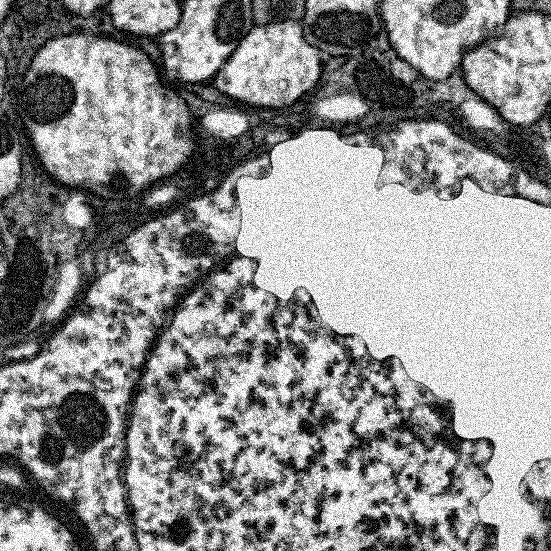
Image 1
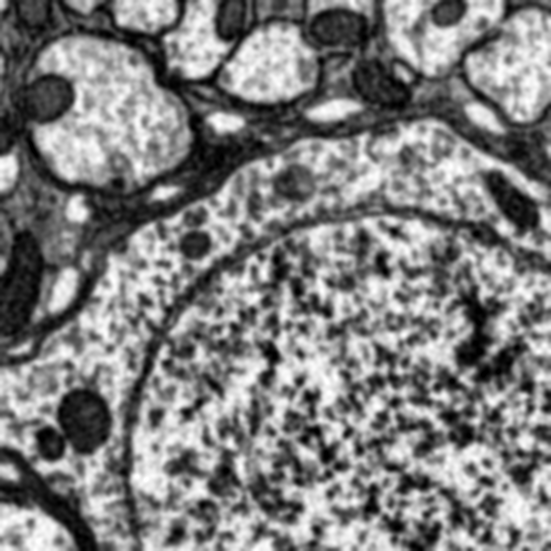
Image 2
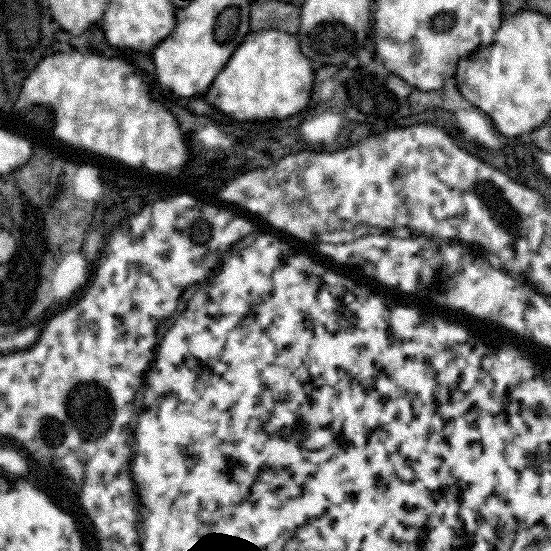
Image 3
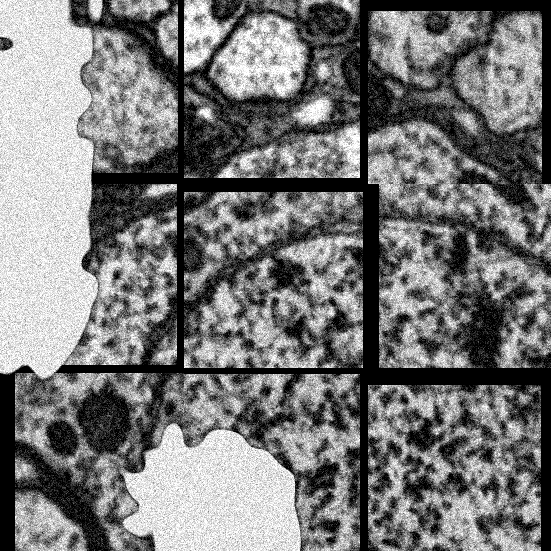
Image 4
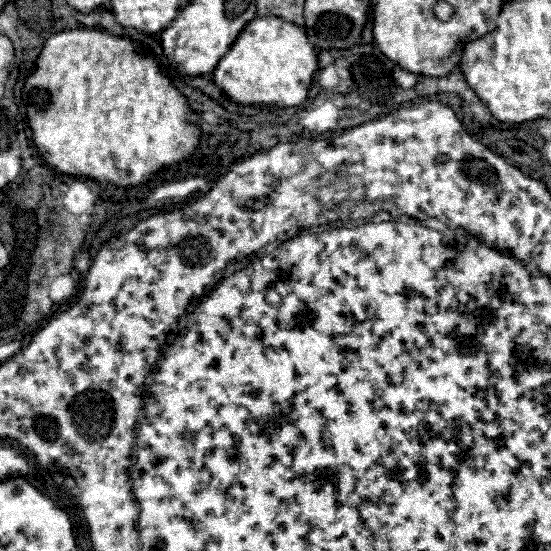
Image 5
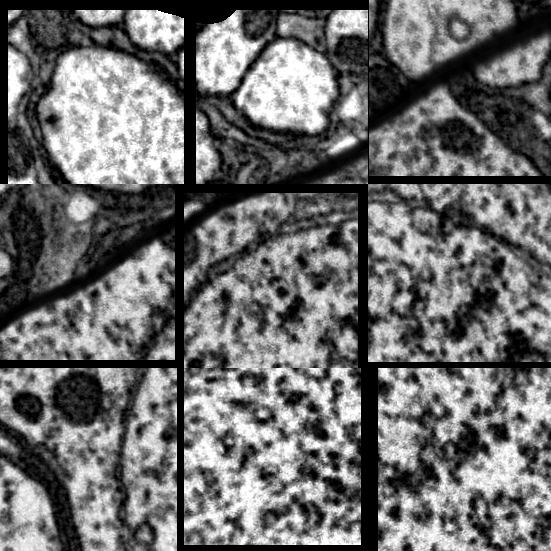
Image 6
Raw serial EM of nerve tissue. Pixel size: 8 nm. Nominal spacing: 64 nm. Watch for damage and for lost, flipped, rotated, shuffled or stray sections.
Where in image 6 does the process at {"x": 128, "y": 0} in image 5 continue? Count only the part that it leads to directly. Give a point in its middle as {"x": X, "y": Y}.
{"x": 161, "y": 17}

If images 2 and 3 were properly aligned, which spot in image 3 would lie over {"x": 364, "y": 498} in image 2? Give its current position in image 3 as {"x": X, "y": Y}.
{"x": 373, "y": 478}

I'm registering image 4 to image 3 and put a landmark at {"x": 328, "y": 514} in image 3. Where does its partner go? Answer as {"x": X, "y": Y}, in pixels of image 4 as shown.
{"x": 312, "y": 538}

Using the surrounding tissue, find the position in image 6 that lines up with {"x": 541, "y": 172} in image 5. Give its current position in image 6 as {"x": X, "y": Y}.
{"x": 531, "y": 145}

